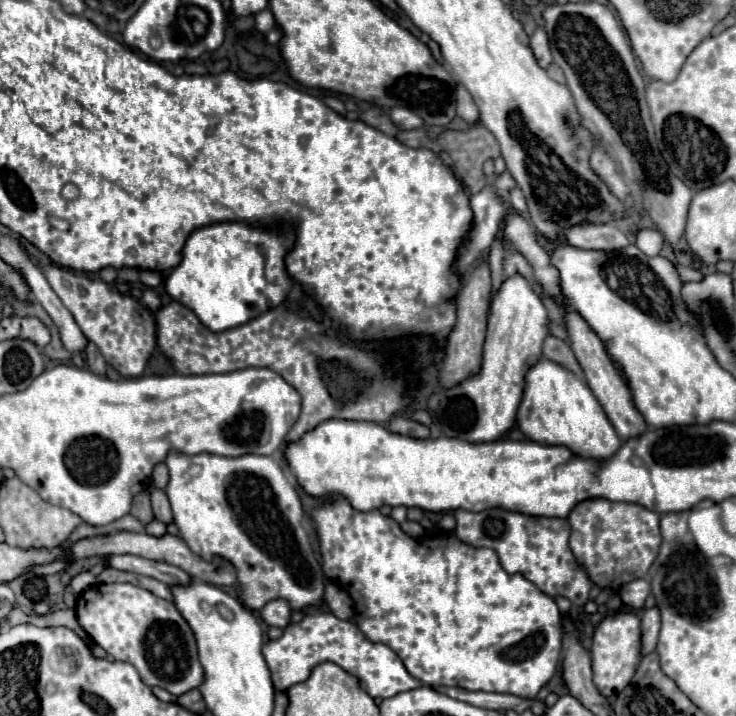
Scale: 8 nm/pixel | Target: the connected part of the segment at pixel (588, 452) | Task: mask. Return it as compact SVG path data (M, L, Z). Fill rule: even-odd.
M540 358L536 364L532 364L528 368L528 372L526 372L526 388L524 388L520 408L516 412L516 420L518 420L518 428L530 440L534 440L538 444L548 444L548 446L566 446L578 456L604 460L604 458L612 456L620 448L620 436L614 430L614 426L610 424L604 408L598 404L598 400L592 394L592 390L588 388L588 384L582 382L580 378L576 378L566 366L562 366L558 362L552 362L552 360Z

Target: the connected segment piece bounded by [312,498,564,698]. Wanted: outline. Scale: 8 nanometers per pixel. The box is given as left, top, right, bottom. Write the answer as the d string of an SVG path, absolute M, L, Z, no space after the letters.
M342 498L332 504L320 506L312 512L312 518L318 528L318 540L320 540L320 552L324 560L324 574L340 584L352 598L354 598L354 608L356 608L356 622L358 628L366 634L368 640L382 642L390 646L400 660L404 662L406 670L412 676L418 676L424 684L442 684L442 686L460 686L466 690L482 690L482 692L498 692L498 694L514 694L520 698L534 698L540 688L554 676L556 666L560 662L562 654L562 618L556 602L540 592L532 582L528 582L520 574L508 574L498 560L498 554L492 548L474 548L468 544L462 544L452 532L442 532L436 538L412 538L404 534L390 516L382 516L380 510L370 510L370 512L358 512L350 508L350 504Z

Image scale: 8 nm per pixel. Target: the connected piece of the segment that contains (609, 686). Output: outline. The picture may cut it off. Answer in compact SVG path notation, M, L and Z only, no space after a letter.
M614 612L608 614L594 630L592 636L592 670L594 670L594 684L600 690L602 696L612 698L620 694L626 684L630 684L632 676L636 674L636 668L642 658L642 628L640 618L632 612Z

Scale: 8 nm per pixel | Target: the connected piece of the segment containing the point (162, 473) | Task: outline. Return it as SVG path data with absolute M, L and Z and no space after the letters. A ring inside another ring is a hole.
M162 462L154 466L152 480L154 480L154 484L158 484L158 488L162 488L162 490L164 490L164 486L166 486L166 480L168 480L168 468L166 468Z

